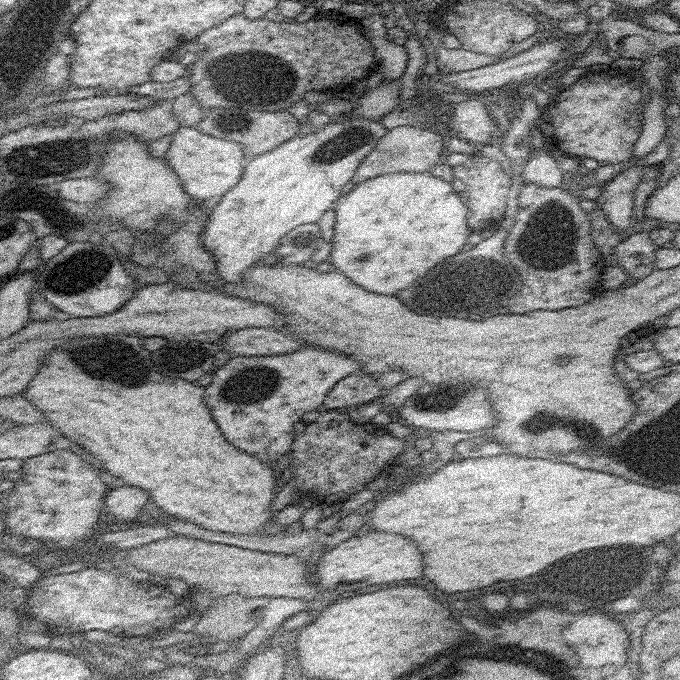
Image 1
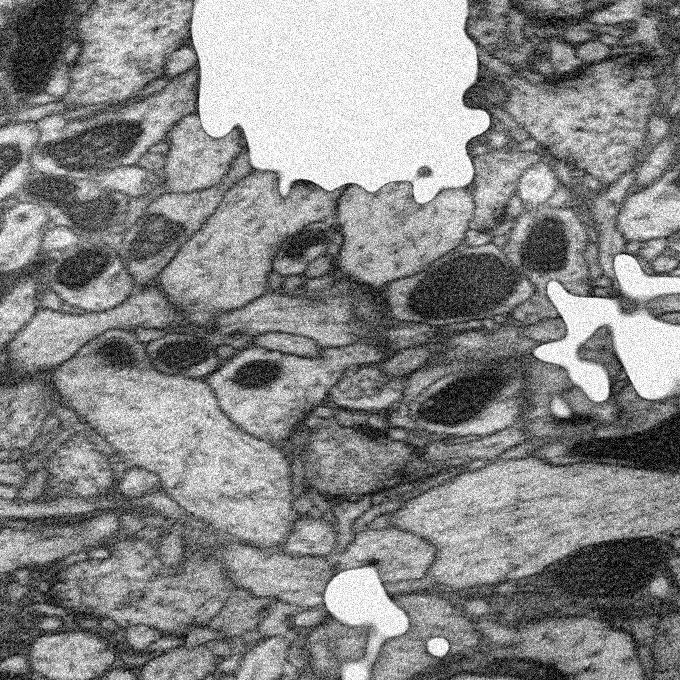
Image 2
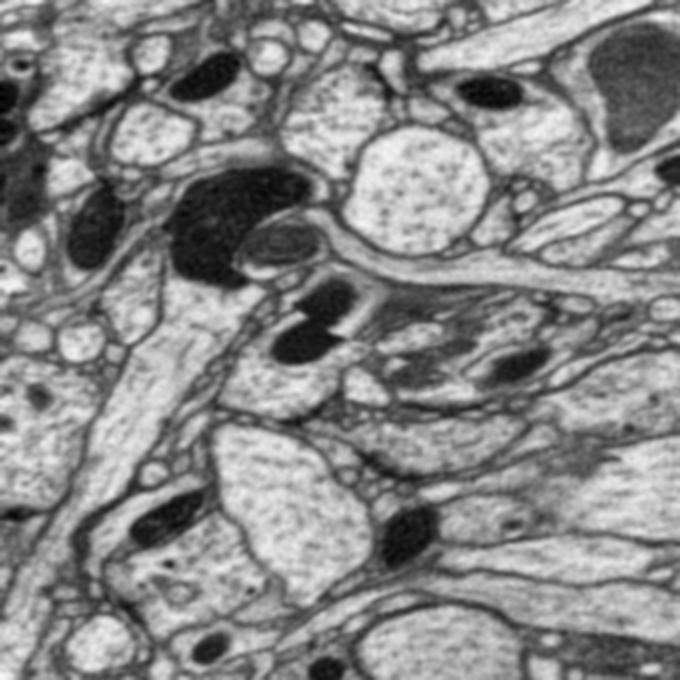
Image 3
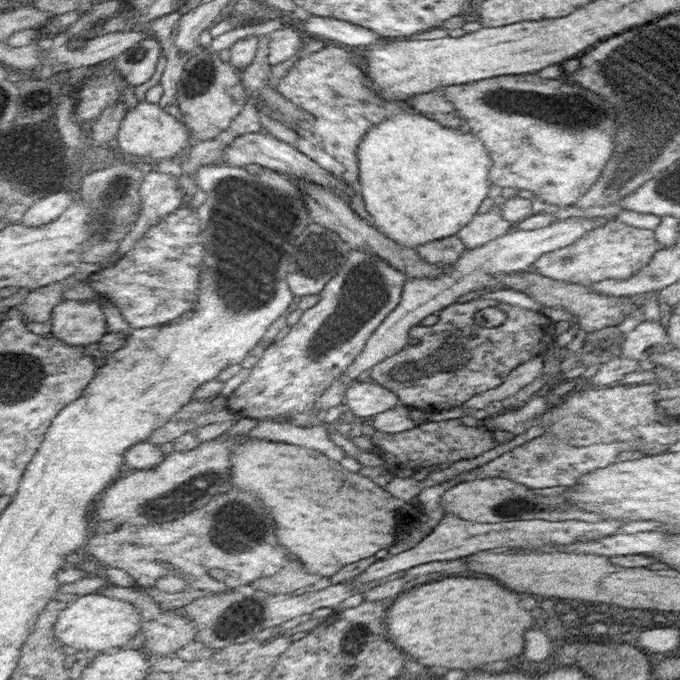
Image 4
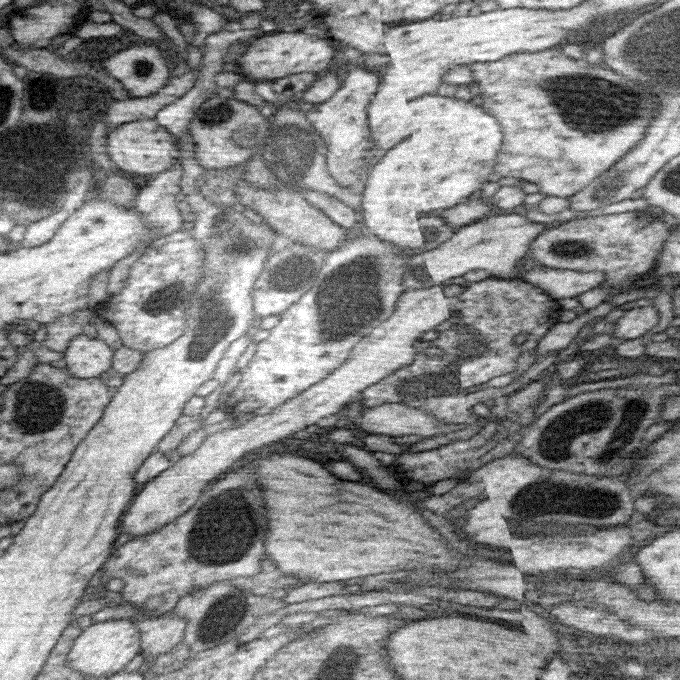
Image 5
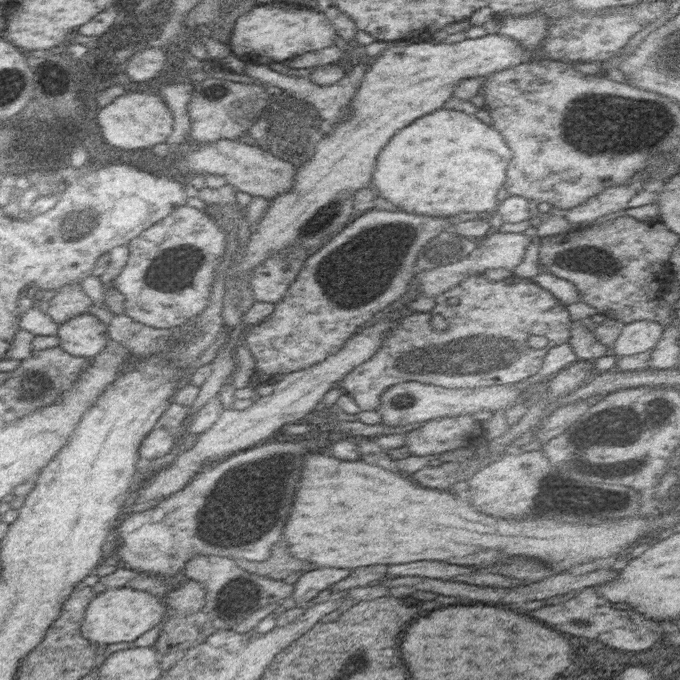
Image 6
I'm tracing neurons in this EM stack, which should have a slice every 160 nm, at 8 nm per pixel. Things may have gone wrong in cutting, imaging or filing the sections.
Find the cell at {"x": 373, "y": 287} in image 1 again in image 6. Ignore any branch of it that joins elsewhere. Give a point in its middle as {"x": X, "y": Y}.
{"x": 445, "y": 163}

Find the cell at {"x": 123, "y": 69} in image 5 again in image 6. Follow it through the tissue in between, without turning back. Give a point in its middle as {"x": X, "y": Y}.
{"x": 146, "y": 64}

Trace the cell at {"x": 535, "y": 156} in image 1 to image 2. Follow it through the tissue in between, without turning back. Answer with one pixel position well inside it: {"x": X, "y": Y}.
{"x": 536, "y": 186}

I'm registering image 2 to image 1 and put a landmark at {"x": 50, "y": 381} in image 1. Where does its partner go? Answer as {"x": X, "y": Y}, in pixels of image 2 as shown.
{"x": 54, "y": 377}

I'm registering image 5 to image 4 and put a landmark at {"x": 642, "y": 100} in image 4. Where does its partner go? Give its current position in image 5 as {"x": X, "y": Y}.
{"x": 647, "y": 86}

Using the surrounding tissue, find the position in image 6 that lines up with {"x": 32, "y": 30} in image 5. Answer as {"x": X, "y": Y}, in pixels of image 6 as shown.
{"x": 38, "y": 21}

